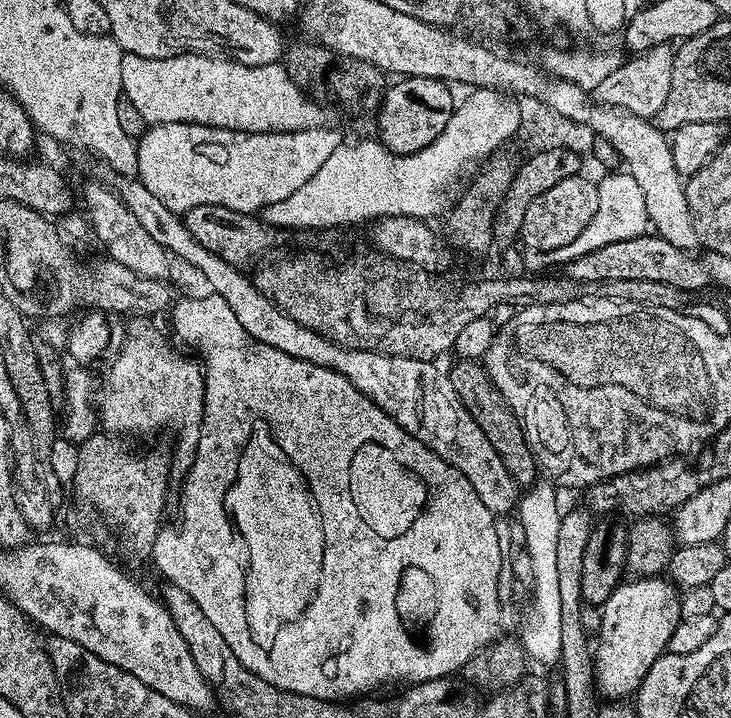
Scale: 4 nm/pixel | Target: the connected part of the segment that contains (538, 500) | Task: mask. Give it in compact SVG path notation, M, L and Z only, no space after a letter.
M537 481L521 495L516 508L526 538L524 548L534 567L532 614L524 620L524 632L520 634L520 641L533 661L535 659L544 666L553 667L559 663L562 640L562 604L558 585L558 533L562 508L558 506L555 491L557 489L553 483Z

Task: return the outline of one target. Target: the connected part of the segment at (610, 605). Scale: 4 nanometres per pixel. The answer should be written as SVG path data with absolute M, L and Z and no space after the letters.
M663 575L625 579L617 585L603 604L601 618L601 628L594 644L596 687L601 697L612 702L620 702L625 698L635 697L650 670L650 666L654 666L654 662L659 656L668 652L670 634L674 634L674 626L678 626L678 622L682 618L678 589L671 580Z

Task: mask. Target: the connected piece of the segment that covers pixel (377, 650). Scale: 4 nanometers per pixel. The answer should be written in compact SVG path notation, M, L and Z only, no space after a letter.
M175 303L170 308L173 330L186 343L197 344L208 355L208 361L203 361L202 364L204 370L204 417L200 427L198 450L194 454L192 468L182 477L184 489L180 492L180 521L177 522L176 528L161 527L158 538L154 542L154 550L150 557L151 563L156 563L157 570L168 579L167 583L171 587L182 590L187 596L194 598L194 602L202 609L202 614L206 614L206 619L222 633L222 638L226 638L226 646L230 646L230 650L234 650L234 658L238 658L238 662L242 662L242 666L246 666L246 670L250 670L250 674L258 674L258 678L270 682L270 686L278 686L282 690L290 690L294 694L306 694L307 696L334 702L339 698L356 698L361 694L371 693L368 692L371 688L376 688L379 684L392 684L395 680L408 680L406 682L439 680L459 673L472 656L478 654L488 644L491 644L502 632L500 630L500 603L502 603L502 597L499 594L498 580L499 571L502 570L502 560L506 552L505 549L500 549L500 536L496 533L494 513L487 508L485 502L482 502L470 482L459 470L452 468L434 450L428 449L418 438L414 438L410 433L407 433L395 421L394 417L388 416L370 397L363 396L342 374L336 373L334 369L326 369L315 365L313 362L300 361L298 358L284 354L278 349L272 349L269 345L260 344L256 340L249 338L236 340L239 324L237 315L232 316L233 313L204 312L204 308L179 308Z

